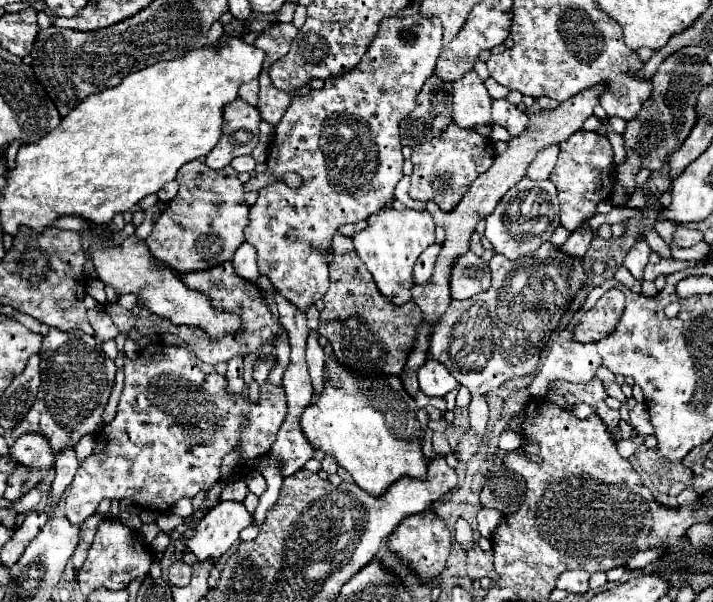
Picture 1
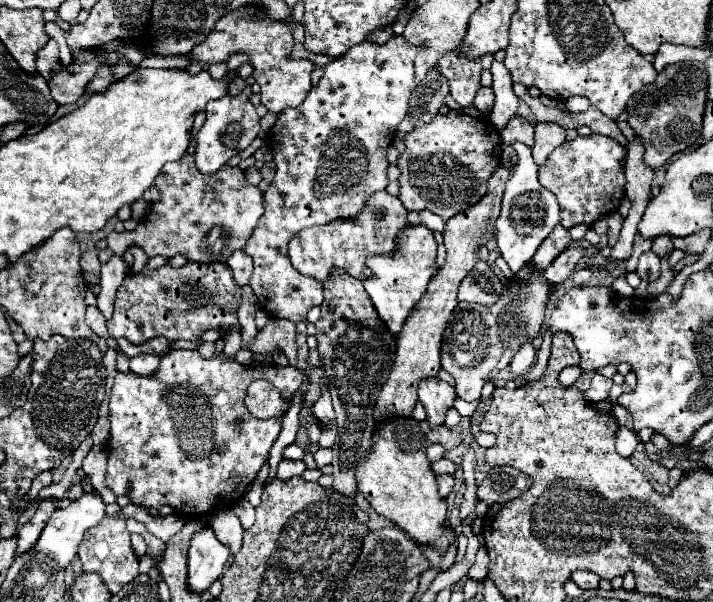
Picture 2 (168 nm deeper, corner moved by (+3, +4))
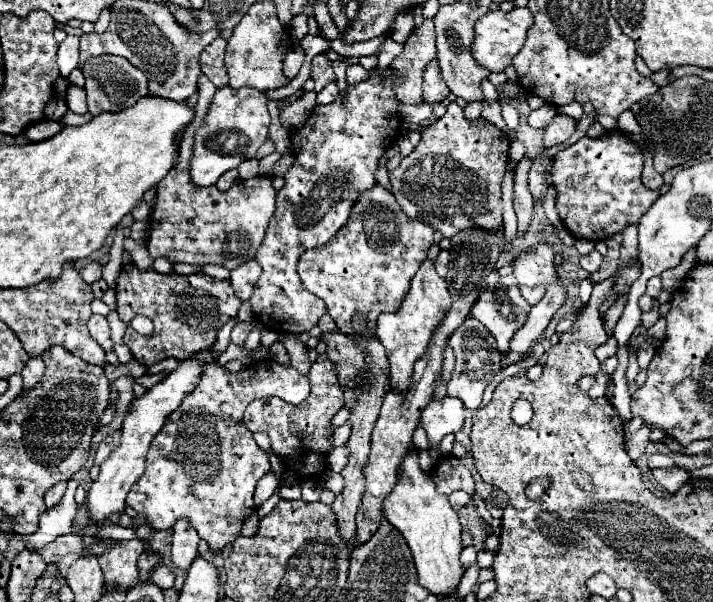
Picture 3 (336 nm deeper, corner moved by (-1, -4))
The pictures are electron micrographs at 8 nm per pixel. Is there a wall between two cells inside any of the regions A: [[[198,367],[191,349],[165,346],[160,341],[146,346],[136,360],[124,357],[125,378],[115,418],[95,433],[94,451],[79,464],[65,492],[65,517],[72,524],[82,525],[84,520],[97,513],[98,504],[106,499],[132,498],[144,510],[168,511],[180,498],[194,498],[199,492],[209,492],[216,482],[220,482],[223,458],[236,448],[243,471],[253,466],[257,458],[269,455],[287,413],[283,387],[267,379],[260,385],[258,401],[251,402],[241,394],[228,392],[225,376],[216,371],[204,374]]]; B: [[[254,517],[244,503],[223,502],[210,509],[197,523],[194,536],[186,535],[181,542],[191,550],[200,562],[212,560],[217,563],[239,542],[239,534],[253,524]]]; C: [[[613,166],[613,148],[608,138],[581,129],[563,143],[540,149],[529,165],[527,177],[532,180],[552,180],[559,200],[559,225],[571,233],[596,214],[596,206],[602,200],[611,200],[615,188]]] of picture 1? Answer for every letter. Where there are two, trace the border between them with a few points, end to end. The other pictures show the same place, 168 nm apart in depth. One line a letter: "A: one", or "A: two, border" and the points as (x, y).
A: one
B: one
C: two, border (559, 144), (559, 152), (549, 173), (549, 178)

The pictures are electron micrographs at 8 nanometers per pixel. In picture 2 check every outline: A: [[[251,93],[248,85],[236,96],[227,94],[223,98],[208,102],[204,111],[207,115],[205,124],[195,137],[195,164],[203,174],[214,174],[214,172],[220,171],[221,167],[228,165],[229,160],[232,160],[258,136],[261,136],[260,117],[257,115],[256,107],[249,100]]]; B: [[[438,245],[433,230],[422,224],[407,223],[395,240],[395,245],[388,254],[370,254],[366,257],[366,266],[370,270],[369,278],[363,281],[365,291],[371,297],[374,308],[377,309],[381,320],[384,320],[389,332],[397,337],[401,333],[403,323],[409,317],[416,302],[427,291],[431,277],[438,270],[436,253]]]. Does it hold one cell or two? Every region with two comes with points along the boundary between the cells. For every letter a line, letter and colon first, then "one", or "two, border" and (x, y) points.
A: one
B: one

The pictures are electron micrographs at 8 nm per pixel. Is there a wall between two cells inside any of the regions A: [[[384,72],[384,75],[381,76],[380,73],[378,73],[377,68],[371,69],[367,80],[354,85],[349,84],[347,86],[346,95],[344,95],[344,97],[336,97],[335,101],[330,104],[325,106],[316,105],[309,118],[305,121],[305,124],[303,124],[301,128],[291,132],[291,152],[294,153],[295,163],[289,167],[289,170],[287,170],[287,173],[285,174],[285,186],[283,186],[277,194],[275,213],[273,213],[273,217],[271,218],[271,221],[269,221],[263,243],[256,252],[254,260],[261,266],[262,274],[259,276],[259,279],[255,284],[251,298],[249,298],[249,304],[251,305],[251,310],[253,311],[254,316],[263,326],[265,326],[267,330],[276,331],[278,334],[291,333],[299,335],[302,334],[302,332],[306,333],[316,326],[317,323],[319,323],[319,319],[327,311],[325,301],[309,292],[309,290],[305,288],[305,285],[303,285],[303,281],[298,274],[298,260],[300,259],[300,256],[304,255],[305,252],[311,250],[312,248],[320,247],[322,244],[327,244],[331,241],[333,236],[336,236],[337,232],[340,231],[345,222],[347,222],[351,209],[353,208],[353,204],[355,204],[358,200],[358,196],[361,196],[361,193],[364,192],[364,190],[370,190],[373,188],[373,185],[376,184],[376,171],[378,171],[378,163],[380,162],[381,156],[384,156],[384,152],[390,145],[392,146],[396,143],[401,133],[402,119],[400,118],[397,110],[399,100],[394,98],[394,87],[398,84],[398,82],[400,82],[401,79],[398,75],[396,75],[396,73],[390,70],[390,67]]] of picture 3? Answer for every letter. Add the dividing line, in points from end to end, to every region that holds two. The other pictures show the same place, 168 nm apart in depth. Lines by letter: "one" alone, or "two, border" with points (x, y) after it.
A: one

